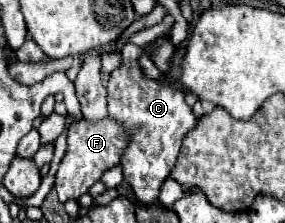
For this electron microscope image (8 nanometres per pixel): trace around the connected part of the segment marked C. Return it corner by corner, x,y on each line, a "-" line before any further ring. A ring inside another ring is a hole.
125,43
121,55
123,65
111,73
107,85
109,117
113,117
113,121
117,121
127,135
127,147
121,155
123,175
131,183
135,197
141,203
151,205
157,201
161,185
175,165
185,133
195,127
197,119
193,115
193,109
187,105
183,91
159,85
157,81
151,81
141,73
137,63
141,47

